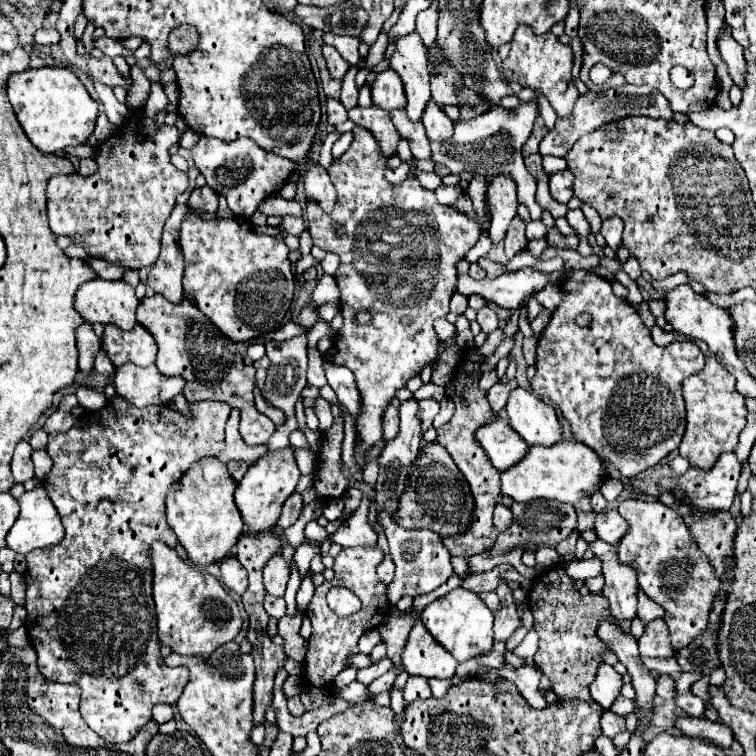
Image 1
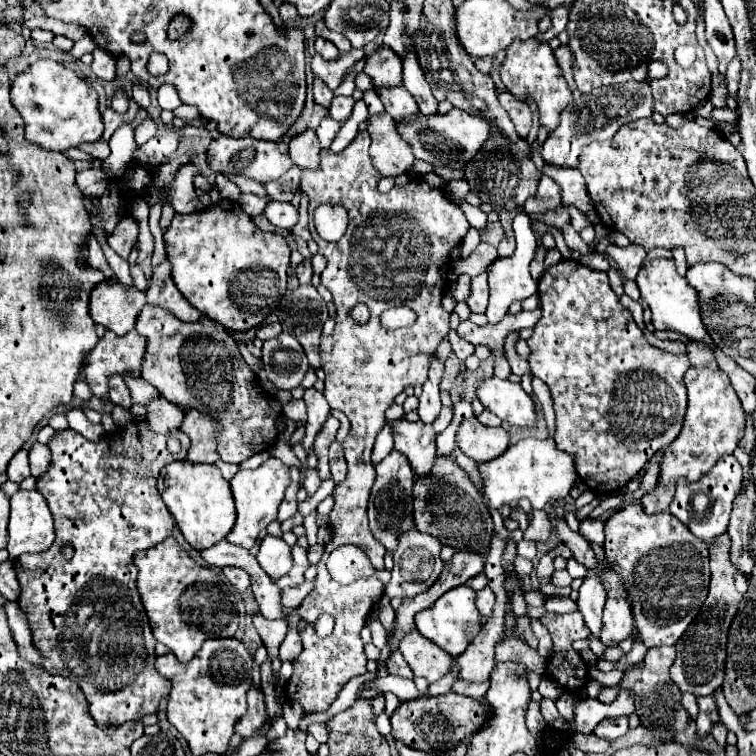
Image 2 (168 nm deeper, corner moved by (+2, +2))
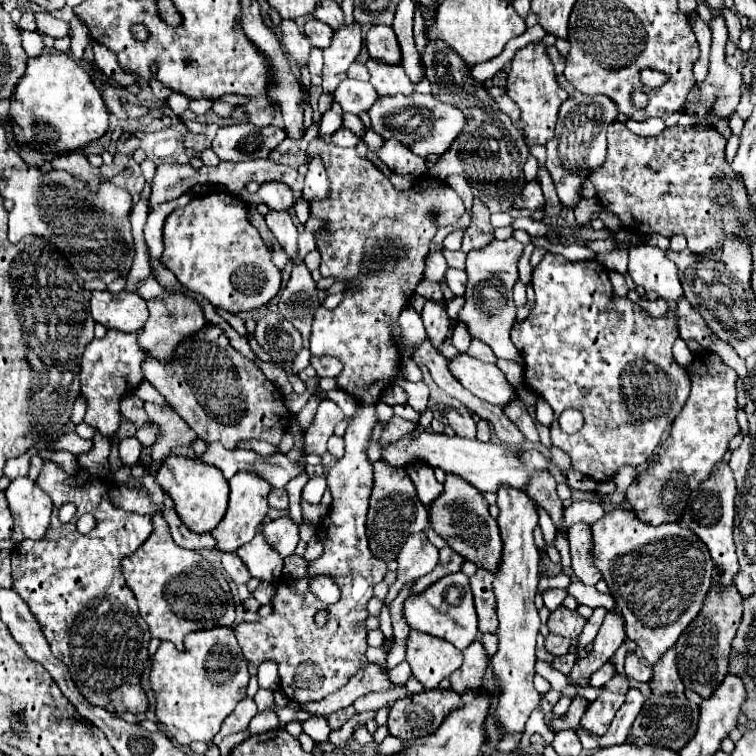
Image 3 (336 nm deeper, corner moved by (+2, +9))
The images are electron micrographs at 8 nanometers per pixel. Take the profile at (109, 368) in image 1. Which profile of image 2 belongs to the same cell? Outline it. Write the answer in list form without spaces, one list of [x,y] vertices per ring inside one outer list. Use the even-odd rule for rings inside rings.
[[[122,375],[110,377],[108,385],[110,385],[110,395],[108,395],[110,401],[112,401],[114,405],[122,405],[122,407],[130,409],[130,407],[132,407],[132,403],[130,403],[130,393],[128,393],[128,387],[126,387]]]

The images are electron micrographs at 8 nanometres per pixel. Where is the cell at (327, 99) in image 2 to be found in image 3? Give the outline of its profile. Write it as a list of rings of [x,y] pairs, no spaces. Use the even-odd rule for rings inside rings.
[[[312,48],[310,60],[308,60],[308,70],[312,76],[312,86],[320,86],[320,82],[322,82],[322,50]]]

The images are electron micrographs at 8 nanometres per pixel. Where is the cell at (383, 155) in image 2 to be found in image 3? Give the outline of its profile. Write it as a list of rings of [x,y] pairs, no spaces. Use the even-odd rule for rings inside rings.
[[[386,140],[382,148],[376,154],[394,174],[410,174],[410,176],[422,176],[426,172],[426,160],[410,152],[402,142],[398,140]]]

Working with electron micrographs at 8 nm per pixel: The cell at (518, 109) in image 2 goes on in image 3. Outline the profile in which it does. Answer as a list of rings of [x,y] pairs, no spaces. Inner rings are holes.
[[[492,86],[492,88],[488,88],[488,92],[490,92],[490,96],[496,100],[498,108],[500,108],[502,112],[506,112],[512,122],[518,122],[518,120],[520,120],[520,110],[518,110],[518,106],[514,106],[514,102],[510,100],[510,96],[508,96],[504,90],[498,90],[496,86]]]

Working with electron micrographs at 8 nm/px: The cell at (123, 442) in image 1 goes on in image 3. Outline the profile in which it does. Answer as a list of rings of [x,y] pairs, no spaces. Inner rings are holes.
[[[44,460],[44,470],[38,478],[38,484],[54,502],[52,522],[46,530],[46,538],[38,542],[26,540],[26,542],[16,544],[12,552],[12,582],[14,582],[12,588],[28,604],[30,612],[42,626],[40,630],[44,638],[48,638],[52,654],[68,666],[70,676],[74,676],[72,680],[76,688],[90,704],[106,708],[108,712],[114,712],[114,714],[146,712],[148,698],[140,686],[140,676],[148,660],[146,646],[150,642],[150,632],[138,612],[134,594],[126,586],[126,580],[120,570],[120,562],[122,558],[136,552],[140,544],[150,536],[150,532],[154,530],[152,516],[142,516],[142,514],[114,508],[110,500],[108,482],[88,474],[82,468],[78,470],[78,474],[68,476],[54,462]],[[66,502],[72,502],[76,506],[76,514],[68,524],[60,524],[58,510]],[[86,512],[90,512],[96,518],[96,526],[90,534],[80,534],[76,530],[76,520]]]

